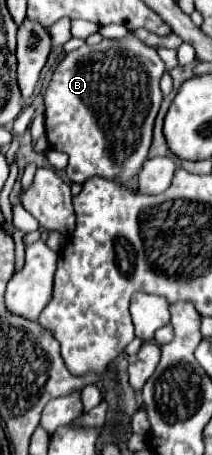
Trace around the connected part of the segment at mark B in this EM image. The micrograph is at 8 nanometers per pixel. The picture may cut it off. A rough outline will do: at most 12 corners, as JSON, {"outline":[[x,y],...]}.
{"outline":[[133,34],[65,54],[45,92],[71,182],[129,182],[165,64]]}

